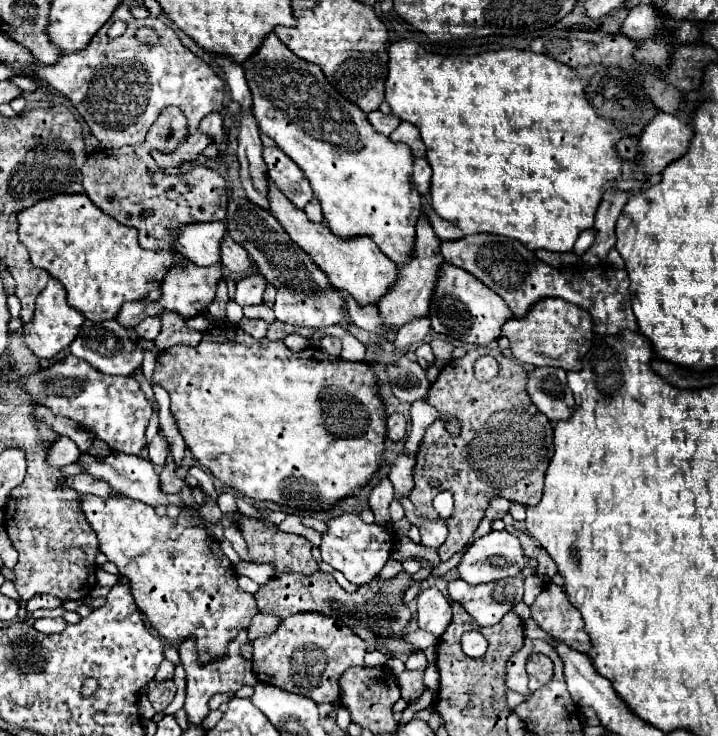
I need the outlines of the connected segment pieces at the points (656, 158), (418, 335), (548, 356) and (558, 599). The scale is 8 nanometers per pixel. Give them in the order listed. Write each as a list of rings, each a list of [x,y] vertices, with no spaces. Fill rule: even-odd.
[[[658,113],[640,137],[640,153],[646,173],[662,173],[670,163],[688,153],[692,141],[692,125],[674,115]]]
[[[422,317],[418,321],[410,321],[406,325],[400,327],[400,333],[396,337],[396,351],[406,351],[410,343],[422,343],[424,337],[428,335],[430,331],[430,319],[428,317]]]
[[[554,297],[538,301],[538,305],[530,309],[528,317],[506,321],[502,335],[510,339],[510,351],[520,363],[534,367],[560,367],[564,371],[576,371],[576,367],[580,367],[594,337],[590,313]]]
[[[548,585],[536,597],[536,603],[530,609],[532,617],[546,633],[566,643],[574,651],[588,653],[590,641],[588,635],[584,633],[584,623],[580,621],[580,613],[578,609],[572,609],[572,605],[568,605],[568,599],[564,597],[560,585]]]

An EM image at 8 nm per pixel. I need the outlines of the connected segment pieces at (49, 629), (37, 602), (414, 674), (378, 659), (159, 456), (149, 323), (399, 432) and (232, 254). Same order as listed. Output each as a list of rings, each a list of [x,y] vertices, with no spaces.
[[[62,617],[41,618],[35,621],[34,628],[43,634],[50,635],[62,632],[67,625]]]
[[[38,594],[27,602],[26,610],[35,611],[37,609],[53,609],[62,606],[62,600],[52,595]]]
[[[424,669],[396,675],[396,683],[400,685],[402,697],[406,697],[408,701],[414,701],[422,693],[422,689],[424,689],[424,679],[422,677],[424,677]]]
[[[378,650],[367,652],[364,657],[364,663],[367,667],[384,666],[386,661],[386,657]]]
[[[156,435],[148,445],[148,459],[154,465],[164,465],[166,457],[168,457],[168,443],[162,439],[162,435]]]
[[[150,317],[150,319],[144,319],[140,325],[136,325],[136,333],[142,337],[142,339],[148,339],[148,341],[154,341],[158,337],[162,329],[162,321],[156,319],[156,317]]]
[[[392,413],[388,417],[388,439],[402,441],[406,437],[406,427],[408,427],[406,417],[402,413]]]
[[[224,233],[224,239],[220,243],[220,261],[230,273],[236,273],[236,275],[250,273],[252,269],[248,253],[228,233]]]

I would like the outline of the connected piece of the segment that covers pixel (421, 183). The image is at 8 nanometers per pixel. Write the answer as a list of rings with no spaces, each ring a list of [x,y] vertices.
[[[414,159],[414,183],[420,195],[428,195],[430,191],[430,179],[432,179],[432,169],[426,159]]]

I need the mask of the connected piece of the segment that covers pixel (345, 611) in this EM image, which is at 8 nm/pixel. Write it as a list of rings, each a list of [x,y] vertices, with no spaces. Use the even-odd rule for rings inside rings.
[[[322,571],[314,573],[312,577],[304,577],[298,573],[286,573],[286,575],[270,579],[266,585],[262,585],[260,591],[256,593],[256,601],[258,601],[260,613],[288,617],[288,615],[302,613],[302,611],[318,611],[318,613],[326,613],[330,617],[342,619],[350,627],[354,627],[358,623],[366,625],[374,633],[378,633],[380,627],[384,633],[386,631],[390,633],[390,629],[392,629],[392,637],[396,637],[410,623],[410,611],[400,595],[400,589],[404,589],[410,583],[412,583],[410,575],[398,573],[398,577],[394,577],[394,579],[372,581],[368,585],[362,585],[356,593],[348,593],[336,583],[336,579],[332,575],[322,573]]]

